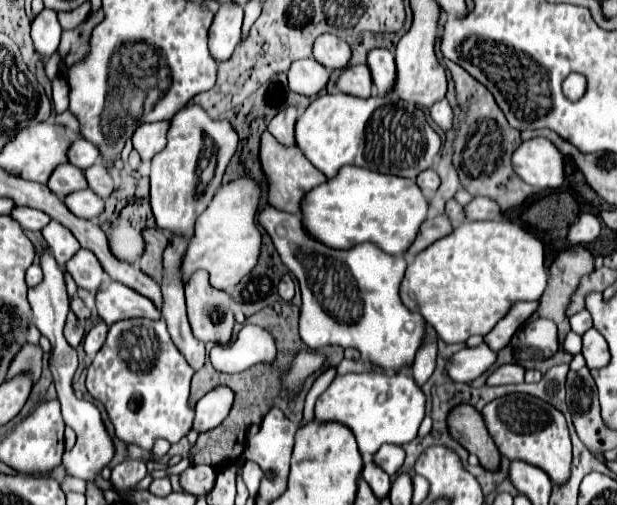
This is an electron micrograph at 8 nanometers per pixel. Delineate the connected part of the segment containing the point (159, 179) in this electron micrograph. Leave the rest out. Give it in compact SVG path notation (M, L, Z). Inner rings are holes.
M188 104L174 118L170 120L168 128L168 144L164 150L160 150L152 158L152 174L150 174L150 202L152 202L152 212L156 218L158 228L166 228L174 234L182 234L186 238L192 238L194 234L194 222L196 218L206 210L208 202L212 200L214 192L220 188L224 170L230 162L230 158L236 152L238 146L238 134L230 126L228 120L212 120L200 106ZM206 142L212 142L216 148L216 170L214 178L208 182L202 194L196 192L198 186L198 158L204 150Z

